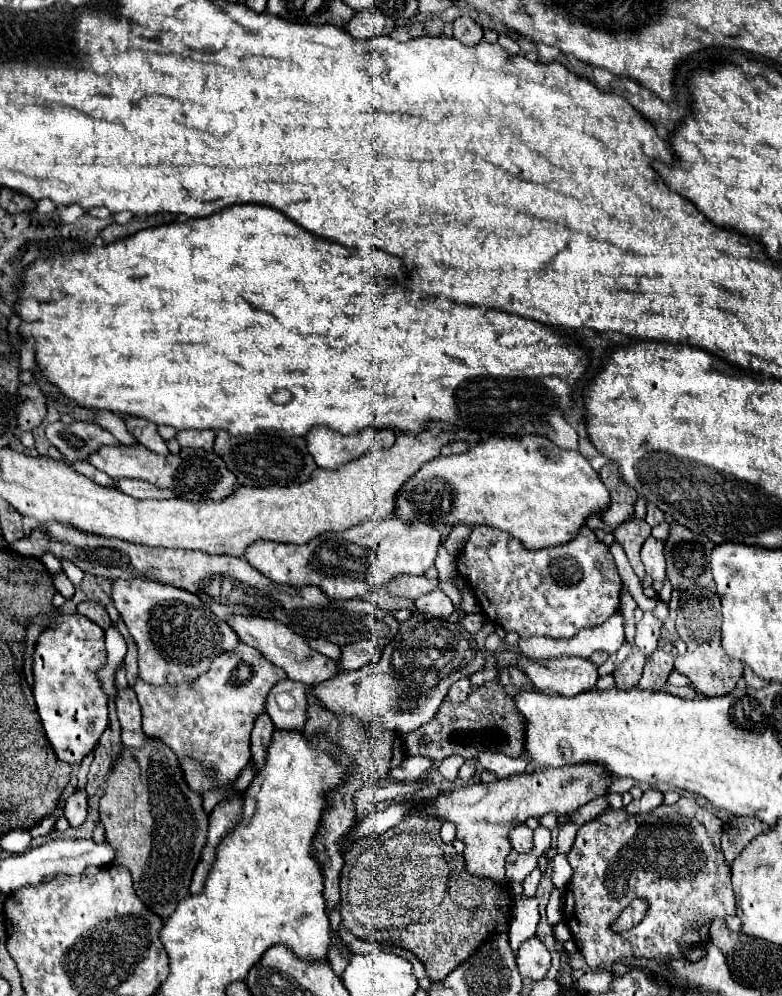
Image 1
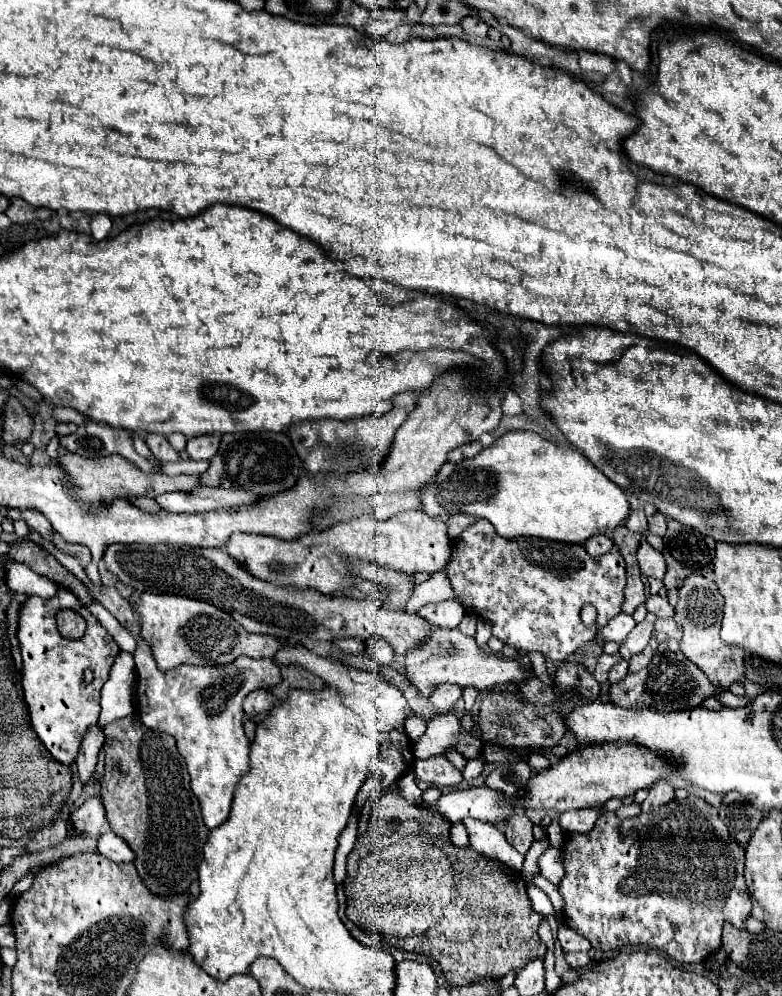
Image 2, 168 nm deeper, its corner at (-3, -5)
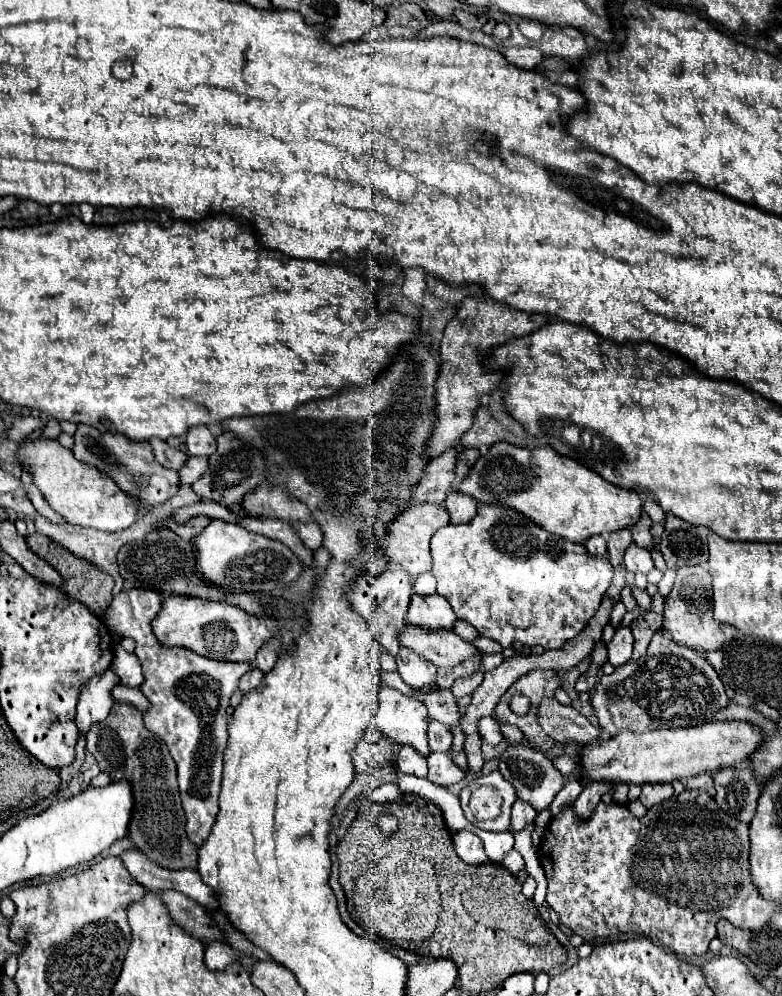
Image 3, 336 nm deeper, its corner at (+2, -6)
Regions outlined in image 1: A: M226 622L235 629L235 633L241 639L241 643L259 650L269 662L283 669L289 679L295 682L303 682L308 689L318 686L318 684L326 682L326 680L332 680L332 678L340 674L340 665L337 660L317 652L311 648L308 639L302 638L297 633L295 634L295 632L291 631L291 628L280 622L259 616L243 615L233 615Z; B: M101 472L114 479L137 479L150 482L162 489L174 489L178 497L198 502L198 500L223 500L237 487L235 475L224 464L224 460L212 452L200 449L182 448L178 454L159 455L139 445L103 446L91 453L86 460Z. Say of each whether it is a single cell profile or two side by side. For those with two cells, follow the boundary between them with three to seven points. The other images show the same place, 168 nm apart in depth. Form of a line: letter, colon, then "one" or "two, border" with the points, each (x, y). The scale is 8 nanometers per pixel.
A: one
B: one

